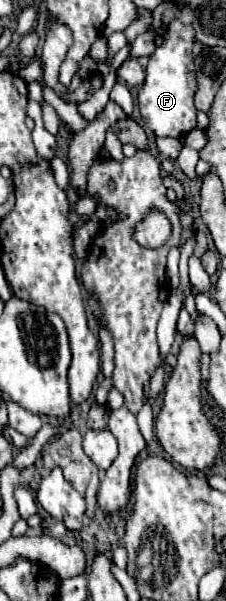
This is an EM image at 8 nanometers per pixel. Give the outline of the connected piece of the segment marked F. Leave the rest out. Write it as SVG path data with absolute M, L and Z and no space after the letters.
M179 19L171 21L165 33L165 43L157 47L157 51L149 57L147 79L139 89L137 103L145 125L157 137L183 137L197 123L197 109L193 105L193 93L197 91L197 79L193 69L193 57L203 49L201 43L195 41L195 33L191 25L183 25Z

